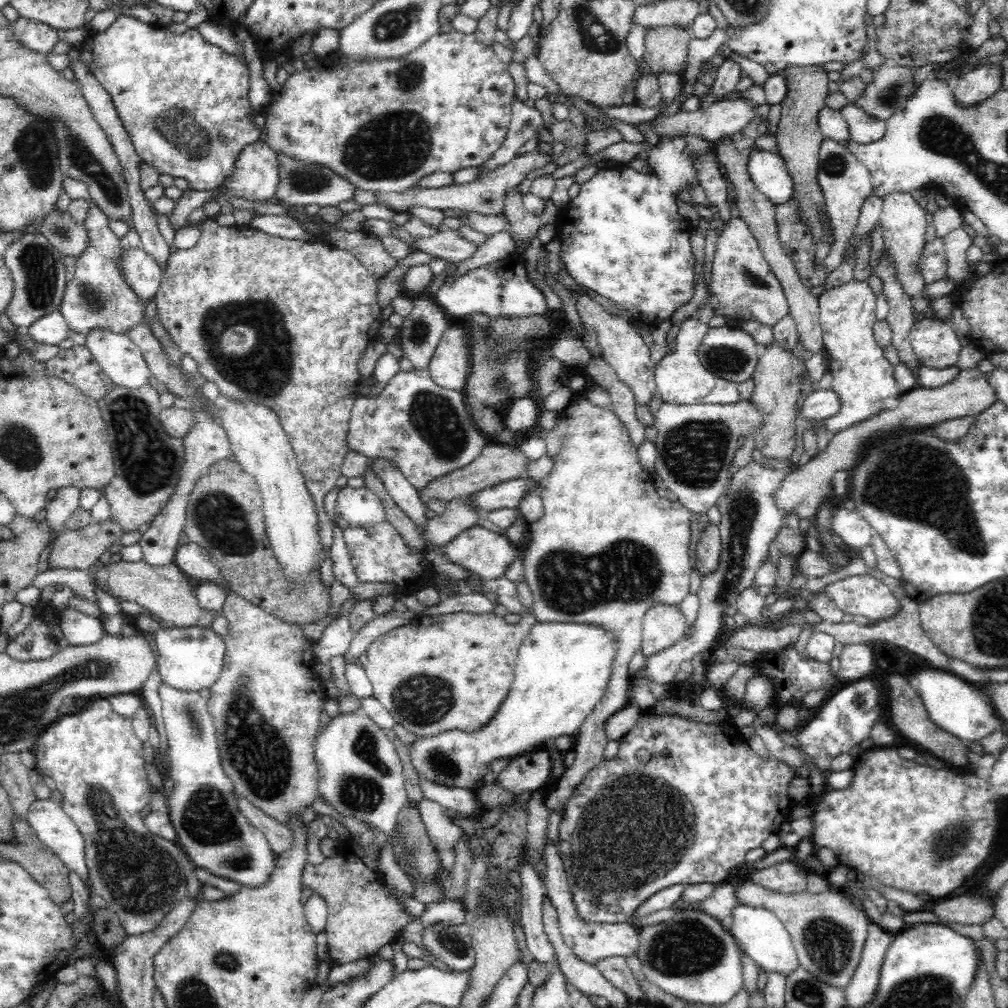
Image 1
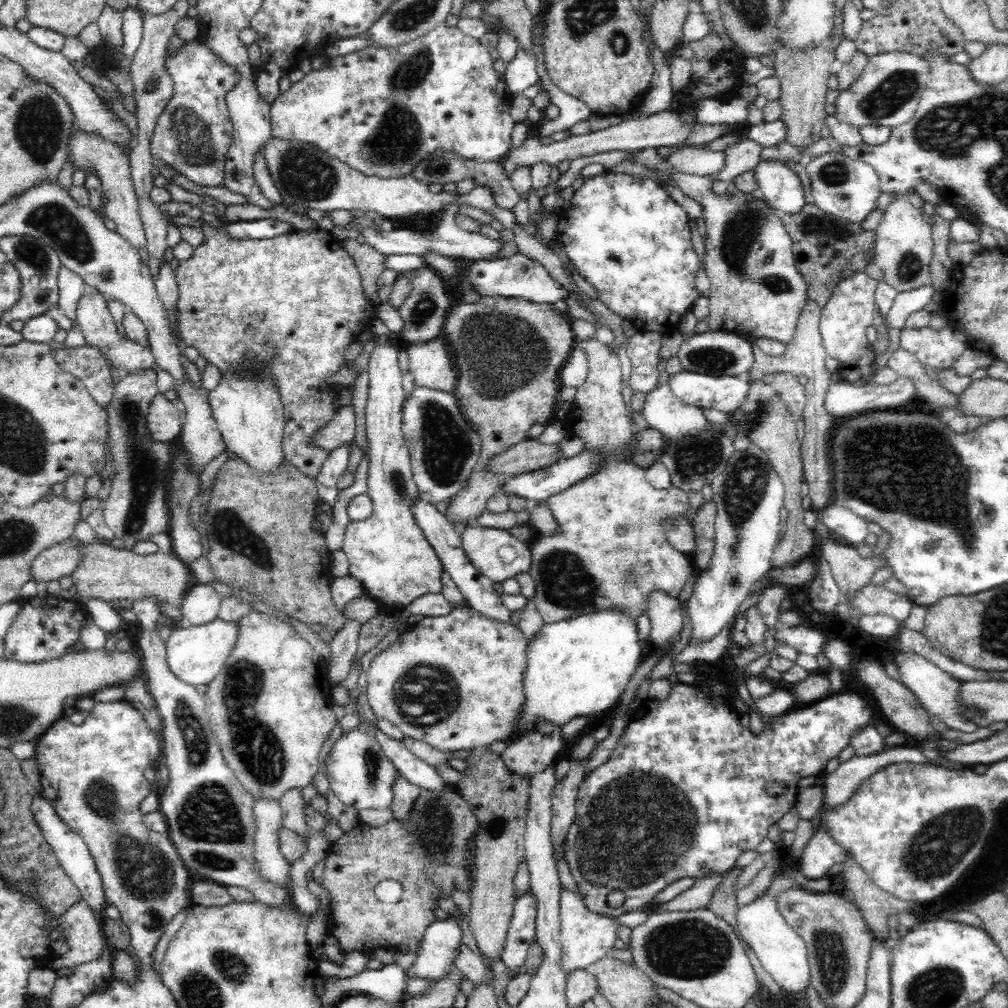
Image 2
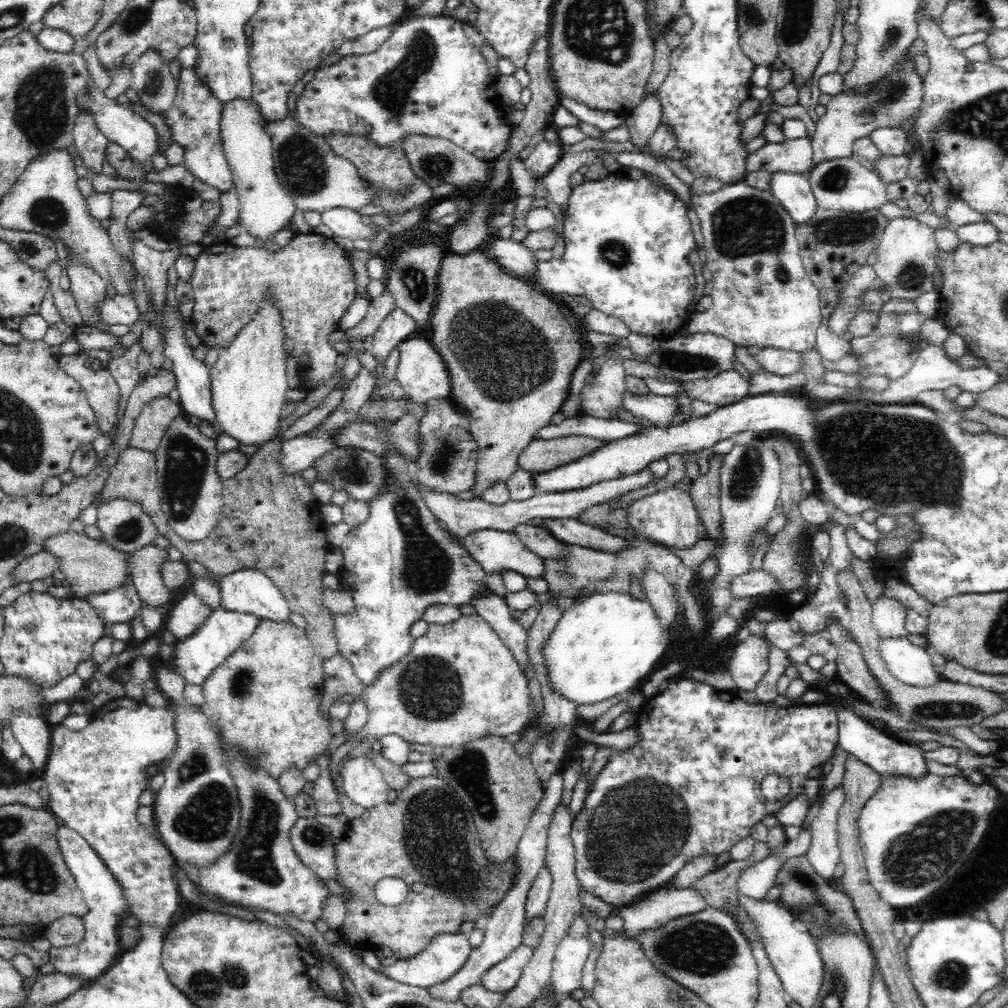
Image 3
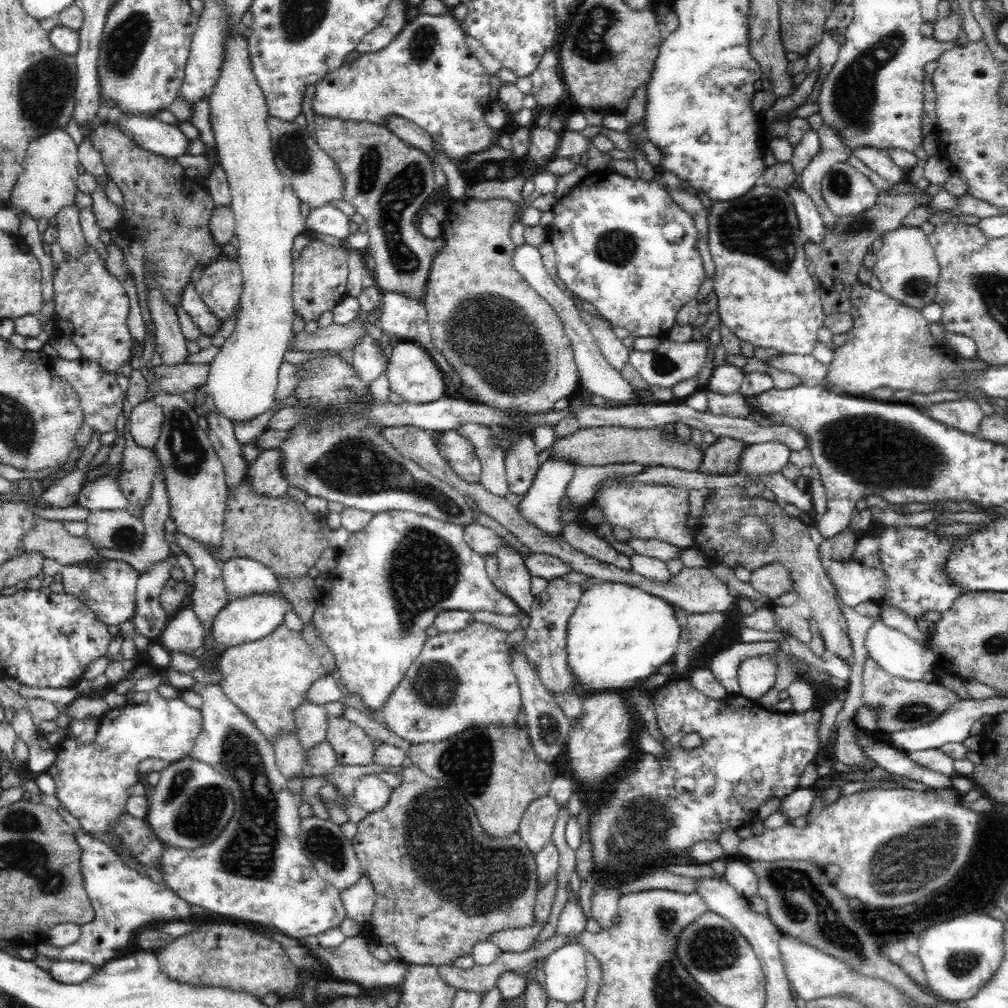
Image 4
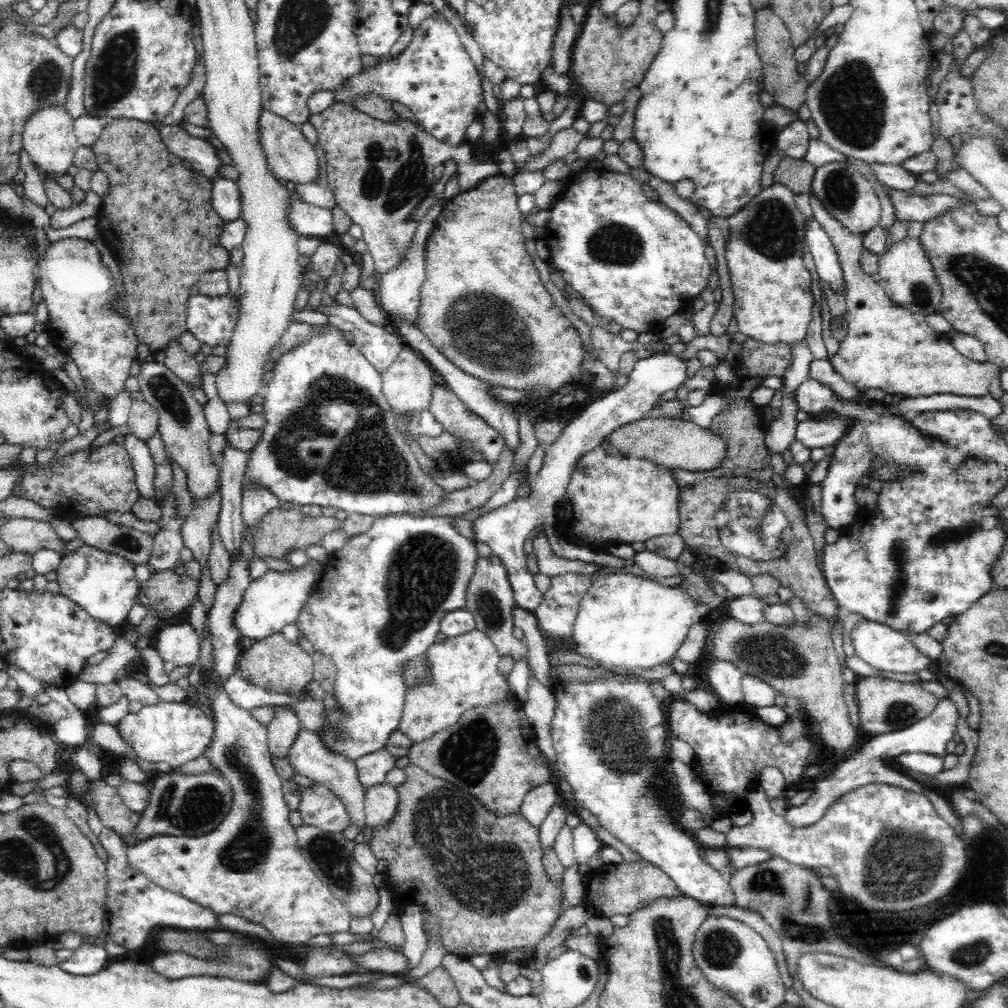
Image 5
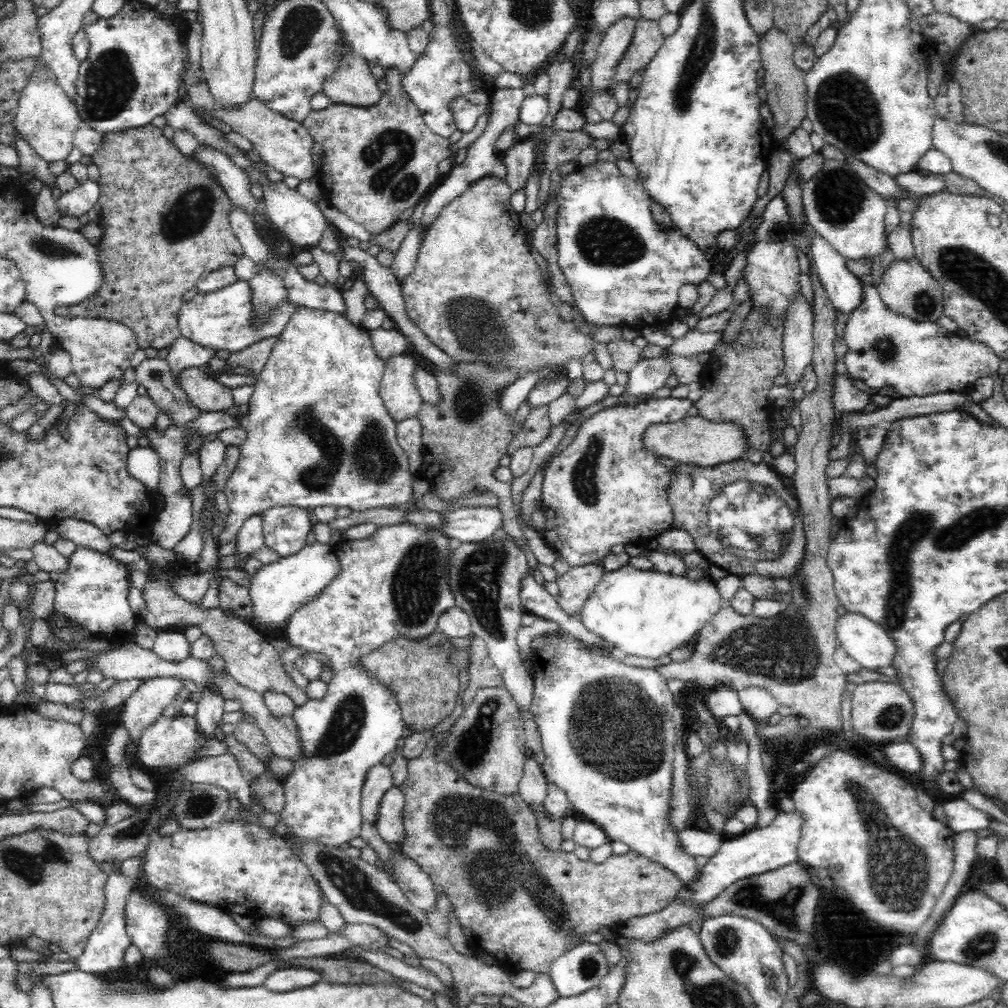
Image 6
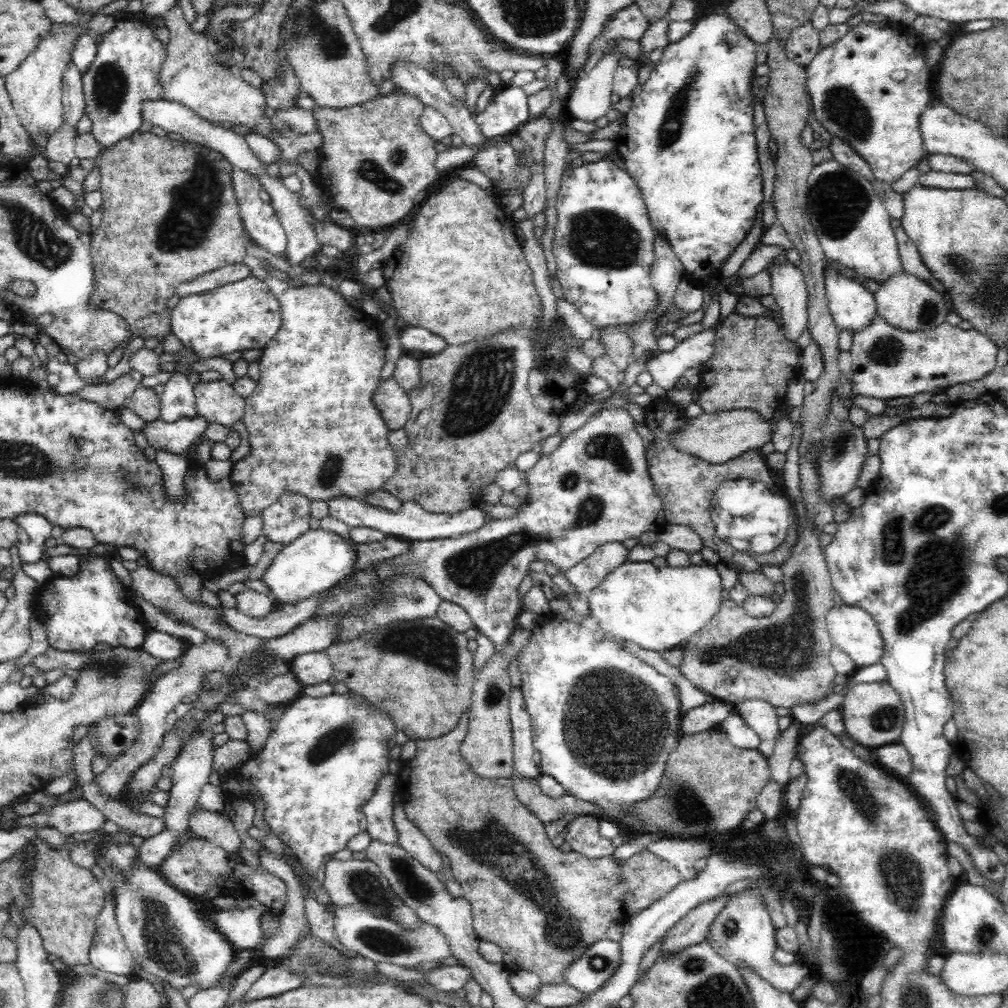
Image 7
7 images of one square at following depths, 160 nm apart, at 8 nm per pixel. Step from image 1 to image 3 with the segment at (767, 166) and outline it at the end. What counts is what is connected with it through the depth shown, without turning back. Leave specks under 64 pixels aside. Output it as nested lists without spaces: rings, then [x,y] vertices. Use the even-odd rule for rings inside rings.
[[[770,173],[770,191],[796,223],[810,220],[818,207],[805,173]]]

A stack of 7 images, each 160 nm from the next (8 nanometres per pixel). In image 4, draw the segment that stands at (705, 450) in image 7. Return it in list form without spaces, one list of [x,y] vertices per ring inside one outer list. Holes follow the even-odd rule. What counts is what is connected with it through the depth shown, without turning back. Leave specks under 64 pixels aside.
[[[619,426],[591,427],[576,430],[568,437],[558,437],[552,445],[537,454],[540,462],[551,458],[566,459],[574,466],[609,465],[636,463],[650,466],[666,466],[684,471],[697,471],[702,462],[702,452],[692,444],[680,444],[676,436],[668,440],[662,434],[662,428],[648,430],[634,430]]]

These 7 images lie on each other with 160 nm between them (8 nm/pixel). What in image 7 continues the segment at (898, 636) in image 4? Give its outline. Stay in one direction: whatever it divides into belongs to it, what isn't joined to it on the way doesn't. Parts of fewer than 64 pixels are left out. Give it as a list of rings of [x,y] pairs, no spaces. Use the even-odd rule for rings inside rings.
[[[834,605],[825,614],[825,619],[833,644],[844,651],[858,668],[881,662],[885,644],[876,621],[863,608],[856,605]]]

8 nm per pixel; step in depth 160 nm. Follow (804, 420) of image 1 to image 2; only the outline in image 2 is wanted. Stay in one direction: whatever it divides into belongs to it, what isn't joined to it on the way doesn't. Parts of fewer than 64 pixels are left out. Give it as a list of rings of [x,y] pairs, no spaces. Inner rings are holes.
[[[906,377],[889,385],[850,385],[840,380],[824,392],[824,410],[833,419],[844,418],[875,408],[907,406],[915,397],[914,383]]]

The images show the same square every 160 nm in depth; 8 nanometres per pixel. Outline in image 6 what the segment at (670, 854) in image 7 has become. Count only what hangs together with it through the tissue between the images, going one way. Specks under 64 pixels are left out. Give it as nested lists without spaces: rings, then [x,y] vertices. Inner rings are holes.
[[[691,828],[678,832],[678,837],[680,837],[683,851],[691,854],[694,858],[696,856],[712,858],[727,839],[722,830],[720,832],[706,832]]]

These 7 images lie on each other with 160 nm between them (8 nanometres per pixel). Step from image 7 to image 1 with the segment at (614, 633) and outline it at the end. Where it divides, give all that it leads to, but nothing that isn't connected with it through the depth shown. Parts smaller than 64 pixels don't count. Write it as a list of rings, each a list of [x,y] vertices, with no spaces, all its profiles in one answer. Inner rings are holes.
[[[534,623],[518,650],[514,677],[506,699],[492,719],[473,732],[454,728],[436,736],[416,736],[406,750],[413,770],[420,779],[427,782],[474,792],[480,782],[494,772],[491,769],[491,763],[494,761],[516,760],[520,755],[546,748],[559,736],[576,735],[584,719],[604,695],[614,656],[612,632],[606,631],[605,628],[580,623]]]

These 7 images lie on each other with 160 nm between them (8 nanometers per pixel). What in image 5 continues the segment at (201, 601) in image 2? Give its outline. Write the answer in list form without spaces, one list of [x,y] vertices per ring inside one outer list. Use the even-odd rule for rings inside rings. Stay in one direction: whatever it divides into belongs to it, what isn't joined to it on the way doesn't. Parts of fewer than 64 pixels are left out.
[[[188,620],[168,624],[154,634],[155,649],[171,667],[196,665],[200,640]]]

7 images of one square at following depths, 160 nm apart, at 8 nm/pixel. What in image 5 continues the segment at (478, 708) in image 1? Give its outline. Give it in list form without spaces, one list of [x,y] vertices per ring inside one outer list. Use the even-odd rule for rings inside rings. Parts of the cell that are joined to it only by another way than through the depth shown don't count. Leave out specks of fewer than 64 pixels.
[[[477,629],[456,637],[446,637],[424,652],[428,674],[406,689],[398,730],[416,743],[456,724],[468,709],[500,703],[514,698],[508,676],[498,670],[499,652],[489,638]]]

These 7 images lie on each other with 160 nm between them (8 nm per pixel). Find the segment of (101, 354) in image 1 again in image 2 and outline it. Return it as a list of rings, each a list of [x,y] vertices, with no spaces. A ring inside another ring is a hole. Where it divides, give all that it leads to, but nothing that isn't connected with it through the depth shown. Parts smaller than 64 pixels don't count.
[[[84,285],[82,288],[82,296],[76,310],[76,322],[78,322],[85,342],[100,351],[109,365],[112,365],[122,376],[142,373],[144,370],[150,370],[156,364],[149,346],[142,347],[131,342],[128,337],[122,338],[114,324],[105,298],[91,286]]]

